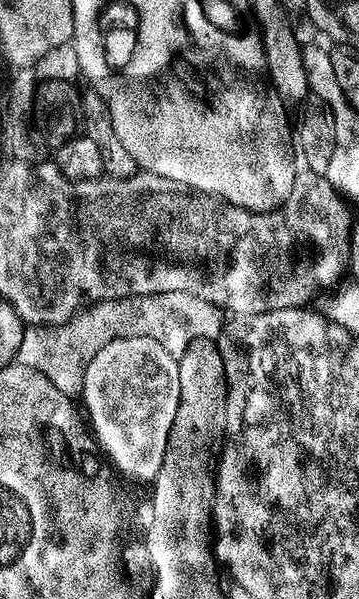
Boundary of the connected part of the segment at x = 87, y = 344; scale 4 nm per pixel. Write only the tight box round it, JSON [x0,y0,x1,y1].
[18,291,225,395]

